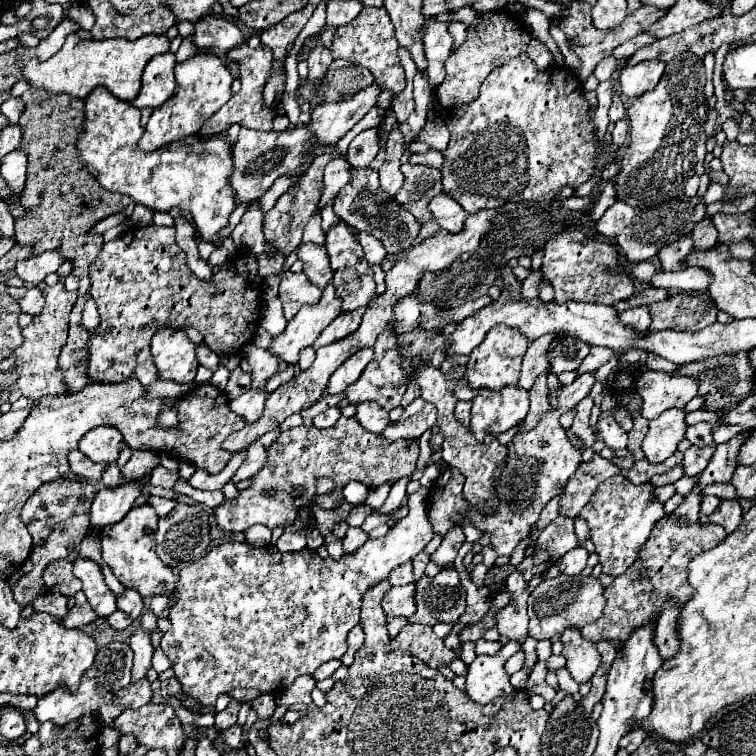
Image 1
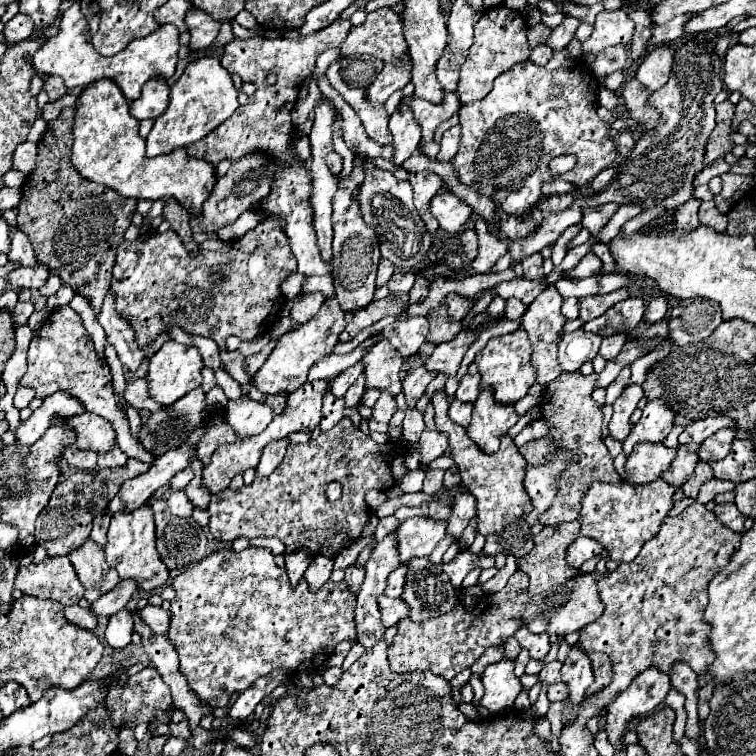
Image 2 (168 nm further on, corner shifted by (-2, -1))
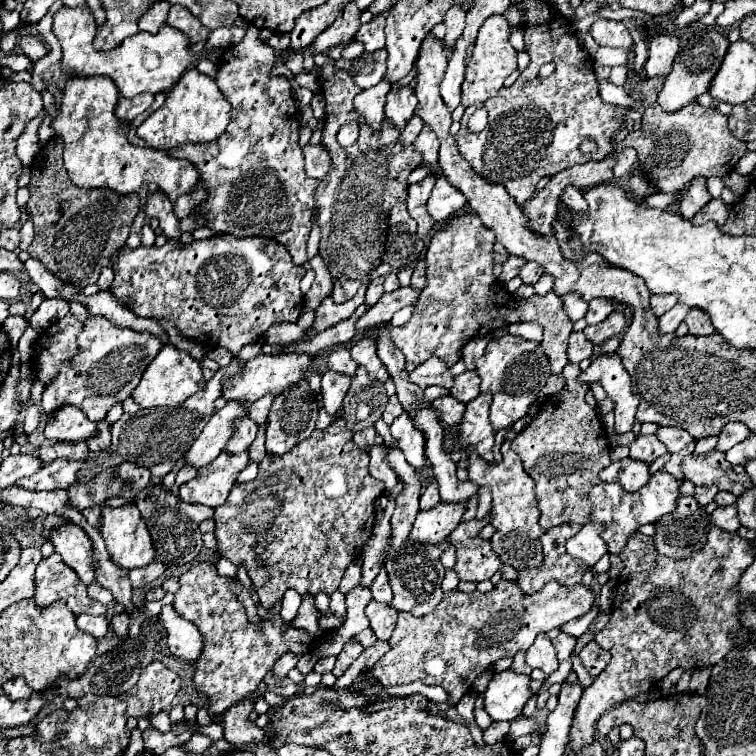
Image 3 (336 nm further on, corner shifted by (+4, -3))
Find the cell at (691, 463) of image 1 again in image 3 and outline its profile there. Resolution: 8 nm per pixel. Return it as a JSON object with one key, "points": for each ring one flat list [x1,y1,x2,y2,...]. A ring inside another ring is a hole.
{"points":[[728,423,724,427,724,431,718,435,718,447,716,449,726,453,730,447,744,441,748,435,750,435,750,429,744,423]]}

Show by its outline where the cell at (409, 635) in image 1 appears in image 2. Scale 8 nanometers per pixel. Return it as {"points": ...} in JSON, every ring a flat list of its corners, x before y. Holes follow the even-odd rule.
{"points":[[516,571,508,585,496,595,484,595,476,603,474,611,466,611,460,603,446,615,414,623,410,619,398,621,398,633,388,647,388,661,394,673,406,671,432,671,434,675,450,681,456,673,470,667,484,653,488,645,502,645,506,637,514,635,518,623,526,623,532,633,568,635,580,631,588,623,596,621,604,611,604,605,596,591,594,575,578,575,564,585,552,587,540,595,528,599,528,575]]}

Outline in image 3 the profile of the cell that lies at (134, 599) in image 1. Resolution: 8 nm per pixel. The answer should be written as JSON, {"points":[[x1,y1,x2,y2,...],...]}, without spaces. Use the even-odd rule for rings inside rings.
{"points":[[164,605,158,621,166,629,168,649,174,657,194,663,202,655,202,649,204,649,202,633,194,623,188,623,184,617,180,617,172,605]]}

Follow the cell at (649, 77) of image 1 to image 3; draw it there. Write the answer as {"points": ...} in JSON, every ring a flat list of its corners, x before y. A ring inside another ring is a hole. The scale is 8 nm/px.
{"points":[[658,35,650,41,648,49,648,61,646,61,646,73,648,77,668,75,672,69,672,61,678,53,678,39,672,35]]}

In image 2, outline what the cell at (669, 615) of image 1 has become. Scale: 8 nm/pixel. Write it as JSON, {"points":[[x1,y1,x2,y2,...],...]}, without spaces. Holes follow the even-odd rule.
{"points":[[676,661,670,669,670,685,678,689,684,697,686,703,692,703,698,707,698,695,696,695,696,673,686,665,684,661]]}

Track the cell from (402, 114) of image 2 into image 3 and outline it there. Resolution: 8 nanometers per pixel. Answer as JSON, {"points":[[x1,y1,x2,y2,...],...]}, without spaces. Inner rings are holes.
{"points":[[412,87,392,89,386,97,386,119,390,123,396,123,396,127,404,129,408,119,414,115,416,103,418,103,418,99,416,99]]}

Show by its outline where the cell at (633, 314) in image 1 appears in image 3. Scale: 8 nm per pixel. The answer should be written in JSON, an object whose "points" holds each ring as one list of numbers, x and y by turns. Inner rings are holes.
{"points":[[652,295,652,299,650,299,650,307,652,307,652,311,654,311,656,317,662,317,676,303,678,303,676,295]]}

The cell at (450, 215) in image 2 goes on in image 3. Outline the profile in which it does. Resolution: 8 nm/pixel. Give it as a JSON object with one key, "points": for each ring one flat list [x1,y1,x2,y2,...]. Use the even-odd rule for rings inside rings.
{"points":[[438,177,432,195,428,199,428,213,434,217,434,221,440,223,446,221,458,209,462,209,466,203,468,199,462,195,462,191,450,185,446,177]]}

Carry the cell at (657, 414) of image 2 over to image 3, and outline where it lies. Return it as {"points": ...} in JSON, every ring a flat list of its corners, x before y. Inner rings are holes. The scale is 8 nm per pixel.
{"points":[[638,435,630,445,630,457,644,463,654,463,658,457,666,453,666,445,662,445,654,435]]}

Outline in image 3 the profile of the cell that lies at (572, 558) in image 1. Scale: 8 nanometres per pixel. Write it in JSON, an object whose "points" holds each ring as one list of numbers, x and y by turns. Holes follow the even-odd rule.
{"points":[[590,521,586,523,580,533,576,533,572,539,568,539,566,549,572,557,584,561,588,567,594,567,596,561,606,553,606,543,602,541,604,523]]}

